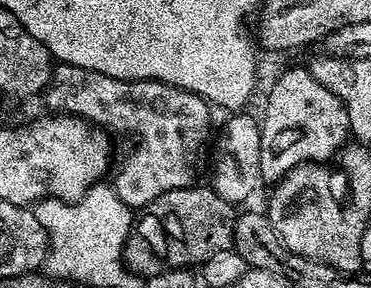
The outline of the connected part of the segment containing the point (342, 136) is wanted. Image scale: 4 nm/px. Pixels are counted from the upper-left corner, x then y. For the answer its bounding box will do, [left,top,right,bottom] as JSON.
[259,67,350,182]

